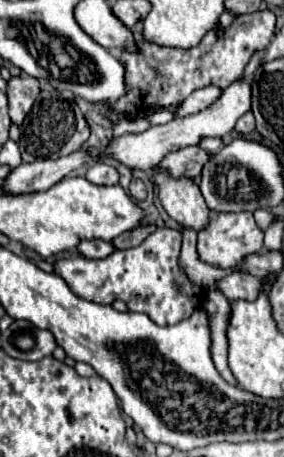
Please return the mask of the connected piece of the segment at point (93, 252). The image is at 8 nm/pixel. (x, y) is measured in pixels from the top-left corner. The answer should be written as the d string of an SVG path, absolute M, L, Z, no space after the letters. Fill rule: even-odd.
M81 240L79 246L77 246L77 250L79 250L81 256L97 260L97 258L109 256L115 248L113 248L111 242L103 242L103 240Z

